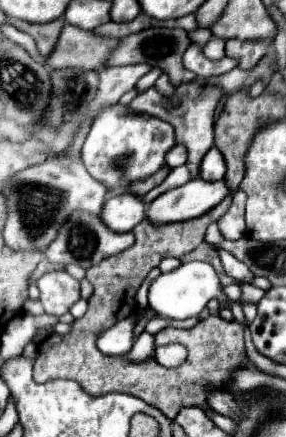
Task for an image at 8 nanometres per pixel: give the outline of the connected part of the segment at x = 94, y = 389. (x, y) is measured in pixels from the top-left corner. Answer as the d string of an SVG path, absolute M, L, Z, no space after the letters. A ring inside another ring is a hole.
M230 197L224 199L218 207L210 209L208 213L188 219L184 223L168 223L168 225L154 225L148 217L140 221L132 233L136 237L136 243L102 263L90 267L86 271L86 279L94 285L94 293L88 299L88 311L82 319L74 321L74 329L68 335L50 335L50 341L44 341L44 347L38 349L38 359L34 363L34 381L46 383L50 379L74 379L80 383L80 387L90 395L102 395L102 393L130 393L134 397L140 397L148 405L154 405L160 409L168 419L174 419L178 411L186 405L198 405L206 407L206 387L220 387L230 371L244 365L246 359L244 327L238 321L226 321L219 315L209 315L190 331L188 329L176 329L166 327L156 333L156 345L168 345L168 343L180 343L188 349L186 361L176 369L166 369L156 363L154 357L146 359L144 363L128 363L124 357L108 357L102 355L96 347L96 337L104 329L112 327L118 321L118 309L132 285L132 293L142 285L144 277L150 273L150 269L158 267L158 263L164 257L182 257L196 249L204 241L206 227L214 221L218 221L228 205Z

